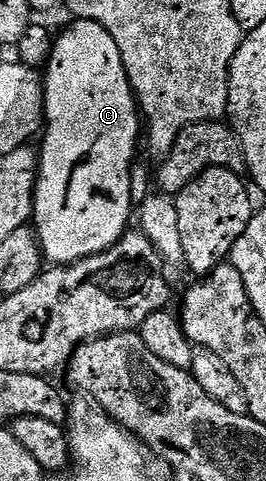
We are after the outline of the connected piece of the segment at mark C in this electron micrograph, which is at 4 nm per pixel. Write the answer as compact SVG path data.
M76 19L61 35L55 36L42 86L44 140L38 146L38 174L30 223L43 258L52 265L67 265L105 251L129 230L128 218L134 215L132 158L136 155L136 138L142 135L142 119L114 37L89 19Z

